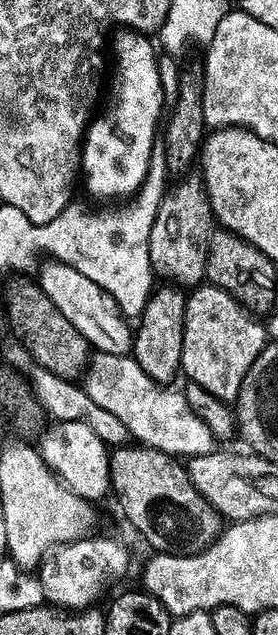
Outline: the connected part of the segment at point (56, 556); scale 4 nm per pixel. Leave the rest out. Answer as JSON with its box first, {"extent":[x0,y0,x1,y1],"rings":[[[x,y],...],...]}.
{"extent":[39,537,131,612],"rings":[[[85,537],[52,550],[40,565],[39,578],[50,606],[63,611],[82,612],[96,606],[109,580],[127,576],[130,567],[131,555],[121,542],[111,537]]]}

